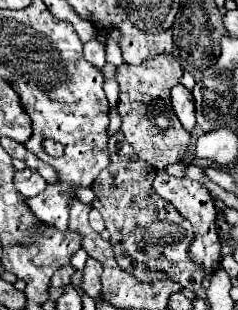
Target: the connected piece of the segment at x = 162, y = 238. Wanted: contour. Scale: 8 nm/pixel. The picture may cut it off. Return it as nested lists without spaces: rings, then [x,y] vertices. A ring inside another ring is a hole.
[[[115,133],[109,139],[109,167],[99,173],[91,189],[95,191],[93,207],[101,211],[105,227],[111,233],[117,263],[135,275],[143,283],[155,283],[161,279],[177,281],[181,287],[201,293],[205,273],[187,255],[191,241],[195,239],[191,223],[165,199],[161,199],[151,187],[157,171],[139,159],[123,133]]]

